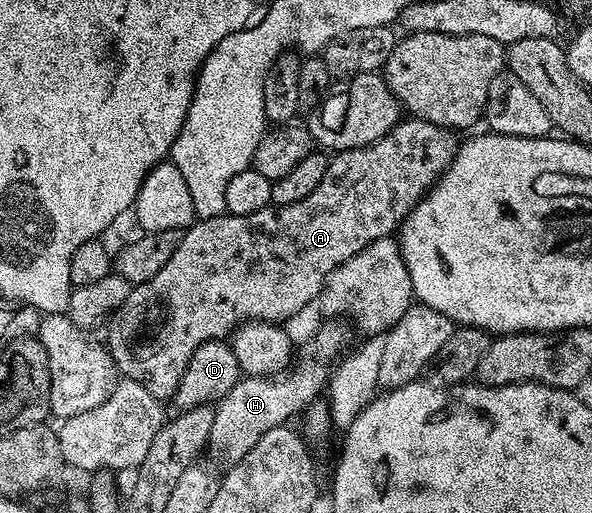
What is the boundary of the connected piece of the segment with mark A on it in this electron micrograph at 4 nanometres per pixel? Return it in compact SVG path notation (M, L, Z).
M403 118L393 126L393 130L389 130L389 134L385 134L377 142L366 144L360 148L350 148L344 152L335 152L329 159L329 170L325 170L325 178L321 178L321 186L317 186L317 190L313 190L313 194L301 198L301 202L268 206L257 210L257 214L249 214L248 216L224 214L208 220L196 219L183 232L177 250L173 250L173 258L169 258L169 262L165 262L165 266L161 266L161 270L157 270L157 274L153 274L153 278L149 278L149 282L134 285L129 298L125 298L125 302L115 312L114 318L111 319L111 329L107 331L105 347L115 359L116 369L126 379L145 386L145 390L149 390L149 394L153 394L153 398L157 398L160 402L167 402L177 390L181 376L185 374L185 368L189 366L189 360L193 358L197 346L201 346L210 340L226 341L240 324L248 324L250 320L287 322L283 320L297 315L306 304L314 305L319 299L319 293L322 292L329 274L333 274L333 270L337 266L341 266L341 262L349 262L349 258L353 258L353 254L361 254L361 250L365 250L365 246L377 242L377 238L392 235L397 226L402 225L405 217L419 205L420 200L427 195L427 192L443 175L443 171L450 166L457 147L455 136L456 133L452 129L442 128L428 120Z

